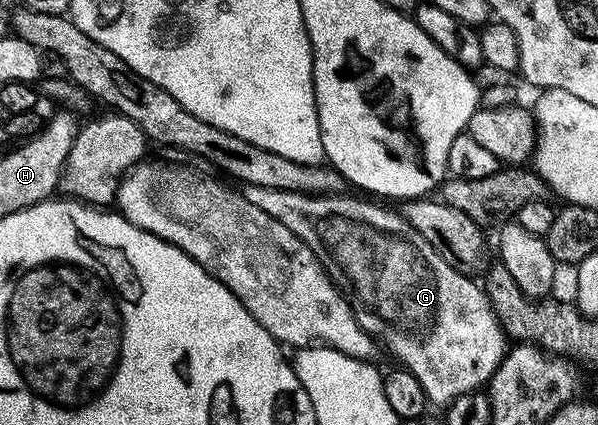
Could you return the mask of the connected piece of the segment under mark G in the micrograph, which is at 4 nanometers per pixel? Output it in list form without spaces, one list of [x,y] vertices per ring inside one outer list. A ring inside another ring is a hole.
[[[252,185],[245,186],[244,192],[248,203],[256,203],[264,215],[272,215],[272,219],[284,223],[292,235],[299,237],[316,254],[334,286],[349,303],[356,323],[360,323],[362,330],[369,333],[385,352],[387,349],[401,368],[420,379],[420,387],[424,387],[431,406],[446,407],[458,396],[481,390],[489,382],[506,356],[508,338],[486,298],[485,288],[451,267],[434,250],[432,243],[402,218],[401,212],[394,210],[393,213],[382,206],[385,204],[361,196],[314,197],[311,193],[274,191],[272,187]]]

